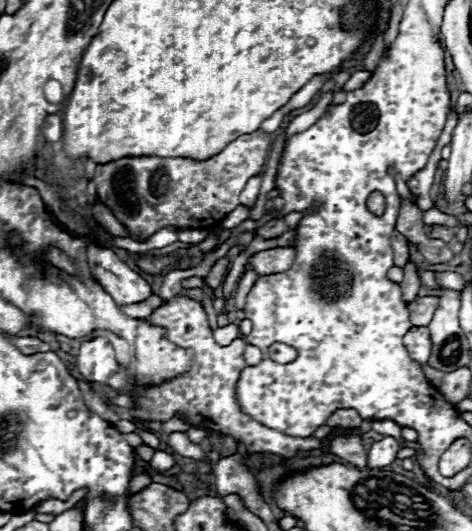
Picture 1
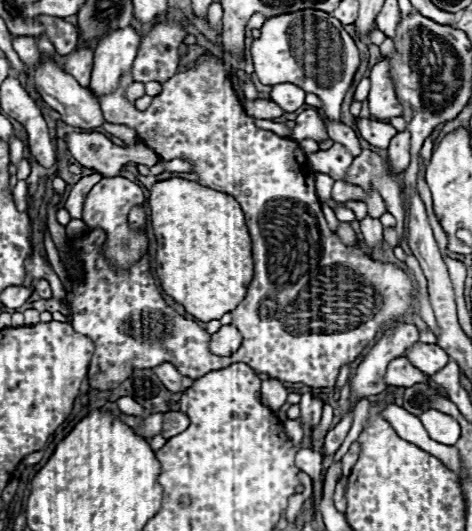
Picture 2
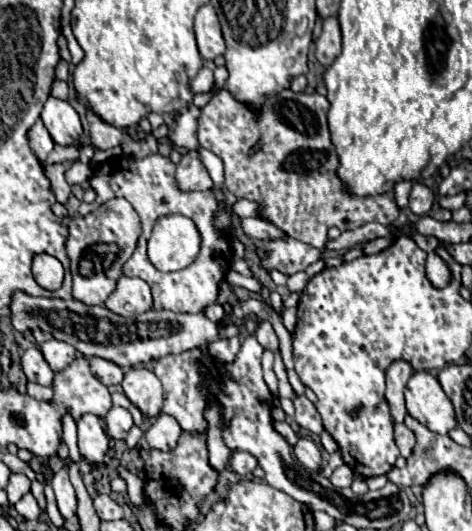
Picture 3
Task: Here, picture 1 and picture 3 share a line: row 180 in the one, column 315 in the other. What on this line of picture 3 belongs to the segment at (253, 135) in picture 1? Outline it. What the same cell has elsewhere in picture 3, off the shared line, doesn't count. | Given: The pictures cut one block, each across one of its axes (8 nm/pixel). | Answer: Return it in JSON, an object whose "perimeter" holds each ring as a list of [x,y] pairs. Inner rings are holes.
{"perimeter":[[[220,90],[216,96],[210,98],[206,106],[200,108],[198,116],[198,142],[202,148],[212,150],[224,162],[224,188],[230,190],[236,198],[246,198],[262,204],[262,218],[276,224],[288,236],[306,242],[314,248],[324,248],[328,228],[338,226],[340,230],[356,230],[362,224],[378,222],[384,226],[392,226],[400,214],[396,206],[394,192],[376,194],[372,198],[360,198],[348,192],[346,184],[336,174],[338,168],[338,154],[330,140],[330,130],[326,122],[330,102],[326,96],[308,94],[308,92],[292,92],[282,90],[280,94],[266,98],[260,112],[252,112],[252,108],[240,104],[236,98],[230,96],[228,90]],[[262,140],[262,150],[258,154],[248,154],[248,150]]]}

